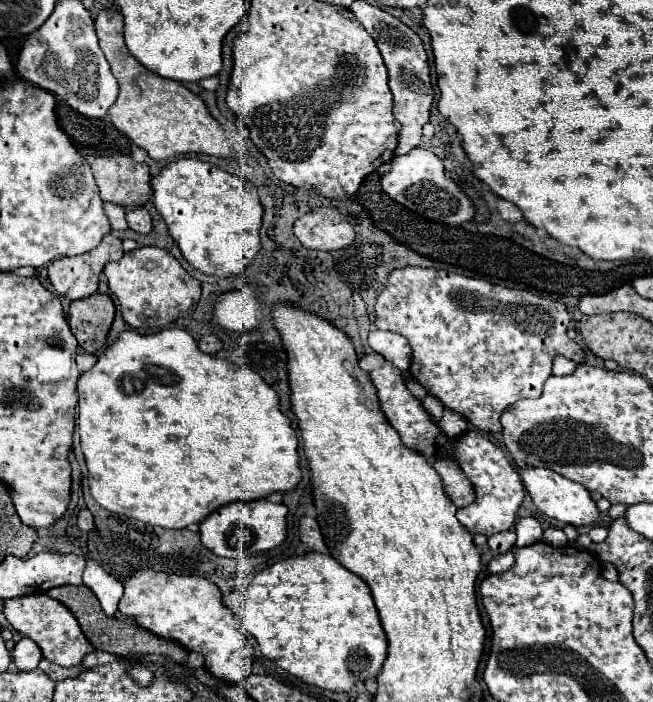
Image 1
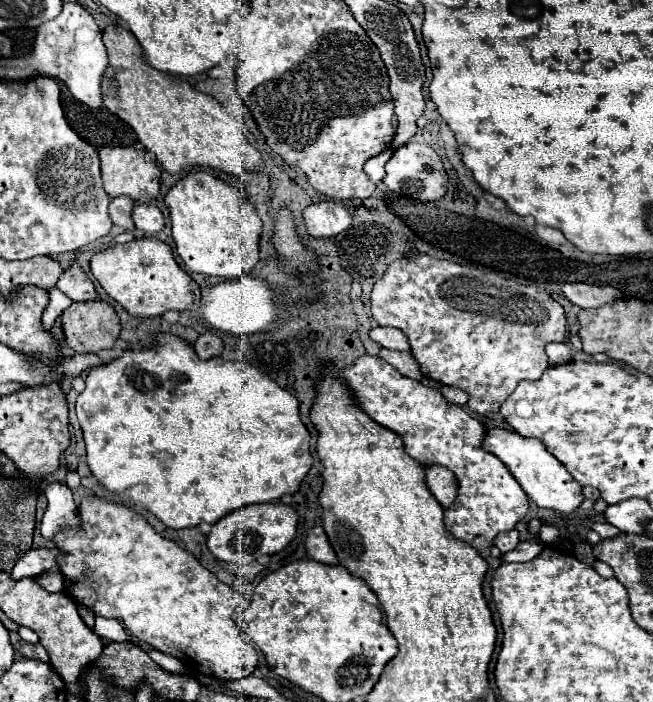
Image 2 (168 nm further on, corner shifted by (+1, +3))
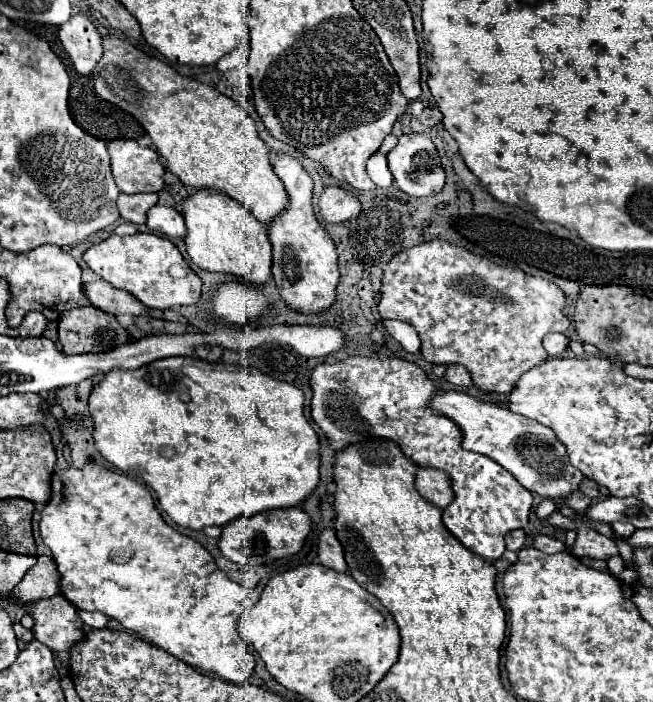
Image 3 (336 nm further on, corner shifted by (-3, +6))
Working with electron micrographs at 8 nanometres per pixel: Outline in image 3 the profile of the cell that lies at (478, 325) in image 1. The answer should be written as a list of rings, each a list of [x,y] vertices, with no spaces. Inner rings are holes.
[[[438,238],[398,252],[384,266],[380,294],[380,316],[384,320],[396,318],[412,324],[420,334],[420,354],[426,362],[464,364],[470,370],[474,384],[486,392],[510,392],[526,370],[548,358],[542,348],[542,338],[548,332],[566,332],[570,328],[570,320],[564,316],[566,294],[554,282],[510,266],[494,264],[484,256]]]

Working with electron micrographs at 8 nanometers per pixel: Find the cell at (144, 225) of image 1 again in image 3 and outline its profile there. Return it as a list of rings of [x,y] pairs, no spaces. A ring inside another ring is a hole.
[[[152,206],[148,210],[148,228],[156,234],[170,236],[170,238],[184,238],[186,236],[186,224],[182,214],[172,206]]]

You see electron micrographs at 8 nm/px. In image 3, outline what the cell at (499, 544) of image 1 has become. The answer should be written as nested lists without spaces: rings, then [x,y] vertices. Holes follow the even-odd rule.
[[[512,530],[506,534],[506,548],[512,552],[518,552],[524,546],[524,540],[526,540],[524,530]]]

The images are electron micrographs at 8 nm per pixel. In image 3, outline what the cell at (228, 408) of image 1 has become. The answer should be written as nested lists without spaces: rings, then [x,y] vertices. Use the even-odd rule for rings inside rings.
[[[164,358],[160,362],[152,362],[148,366],[142,366],[140,370],[112,370],[112,372],[108,372],[106,378],[98,386],[94,386],[88,406],[90,406],[90,414],[94,418],[94,444],[100,450],[100,454],[118,470],[148,484],[156,492],[162,510],[178,526],[184,526],[190,530],[202,530],[206,526],[224,526],[224,534],[222,534],[218,546],[228,560],[242,564],[242,566],[260,566],[268,560],[288,558],[288,556],[294,556],[300,552],[306,536],[310,534],[312,520],[304,510],[298,510],[292,506],[306,500],[320,482],[320,474],[318,474],[320,442],[318,442],[314,428],[310,426],[310,422],[304,416],[302,392],[292,392],[292,386],[288,382],[282,382],[282,380],[276,380],[268,374],[262,374],[256,368],[210,364],[210,362],[200,362],[196,358]]]

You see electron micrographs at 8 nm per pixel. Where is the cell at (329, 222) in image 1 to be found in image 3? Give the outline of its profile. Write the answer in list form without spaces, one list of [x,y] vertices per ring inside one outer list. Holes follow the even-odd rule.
[[[340,184],[326,186],[320,200],[318,200],[318,206],[320,206],[322,218],[326,222],[330,222],[330,224],[346,222],[352,216],[356,216],[360,212],[360,208],[362,208],[358,198],[350,190],[342,188]]]

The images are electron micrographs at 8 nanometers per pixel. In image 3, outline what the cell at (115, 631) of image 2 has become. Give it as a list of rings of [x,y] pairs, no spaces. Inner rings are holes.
[[[78,610],[78,616],[84,624],[88,624],[90,628],[104,628],[108,624],[108,616],[104,616],[101,612],[88,612]]]

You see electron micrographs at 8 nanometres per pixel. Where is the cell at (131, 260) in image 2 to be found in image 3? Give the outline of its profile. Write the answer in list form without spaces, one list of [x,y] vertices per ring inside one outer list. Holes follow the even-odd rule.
[[[134,234],[134,236],[116,236],[90,246],[84,252],[84,262],[92,272],[114,288],[122,288],[136,296],[148,308],[174,308],[184,304],[196,304],[200,300],[200,278],[182,258],[180,250],[164,236],[158,234]]]

